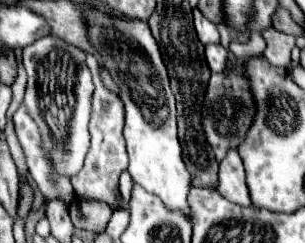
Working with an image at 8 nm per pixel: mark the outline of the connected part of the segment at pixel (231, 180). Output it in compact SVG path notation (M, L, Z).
M229 150L225 160L219 164L217 190L223 194L223 198L227 198L233 204L239 204L243 208L251 206L249 190L245 184L245 170L243 170L243 162L241 162L241 156L237 154L237 150Z

